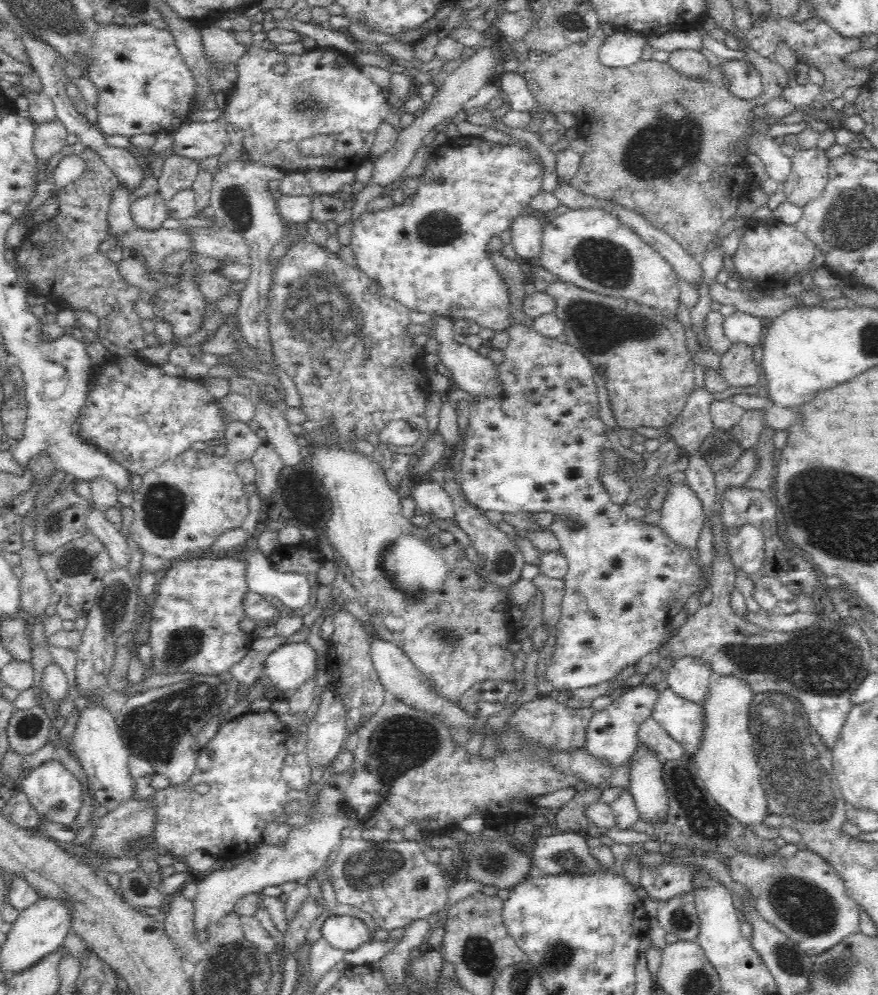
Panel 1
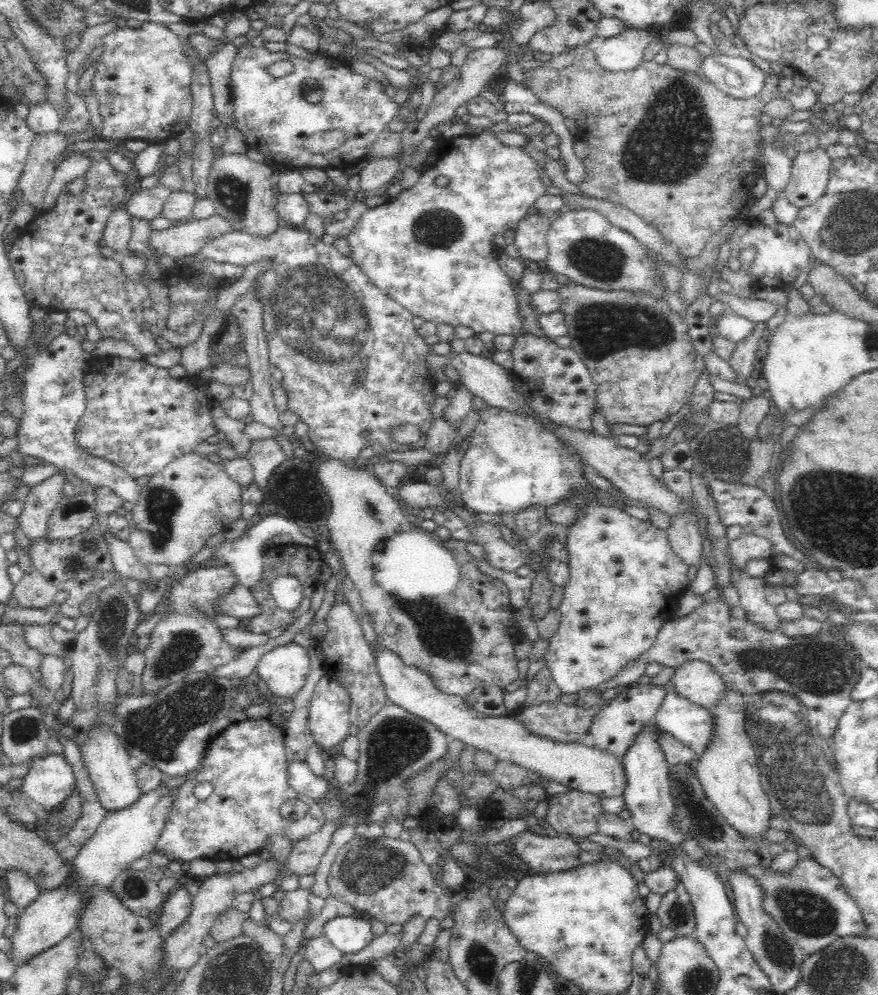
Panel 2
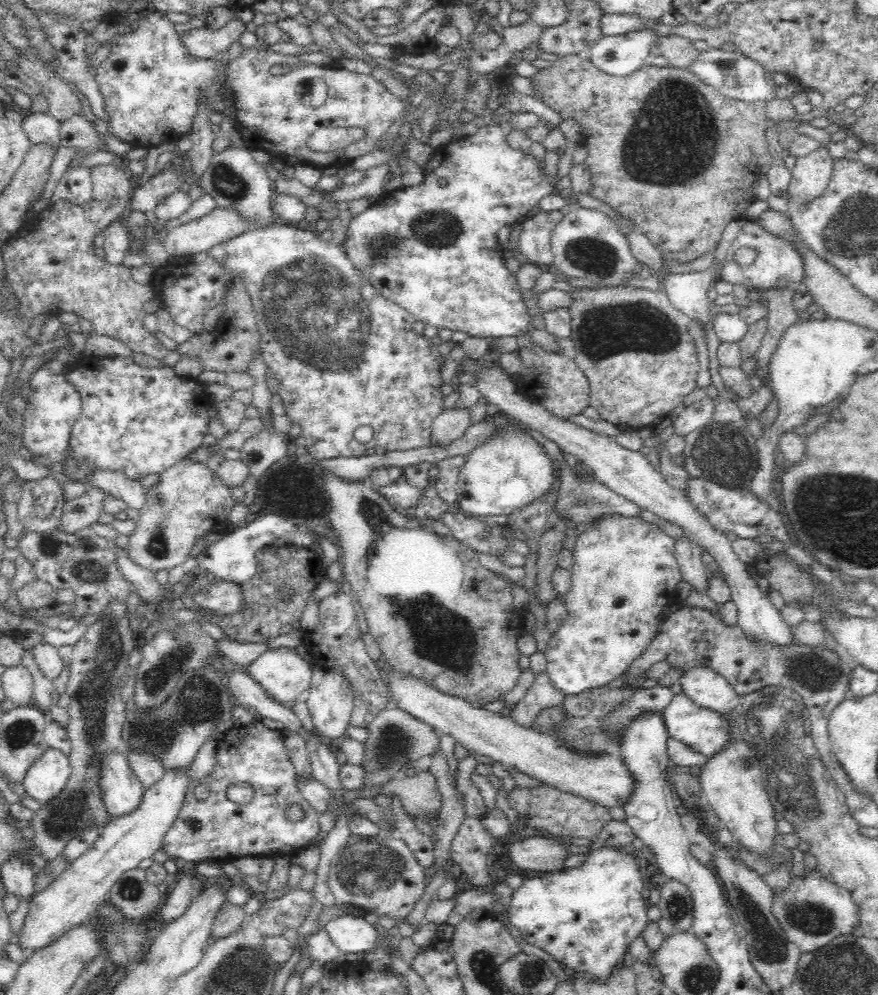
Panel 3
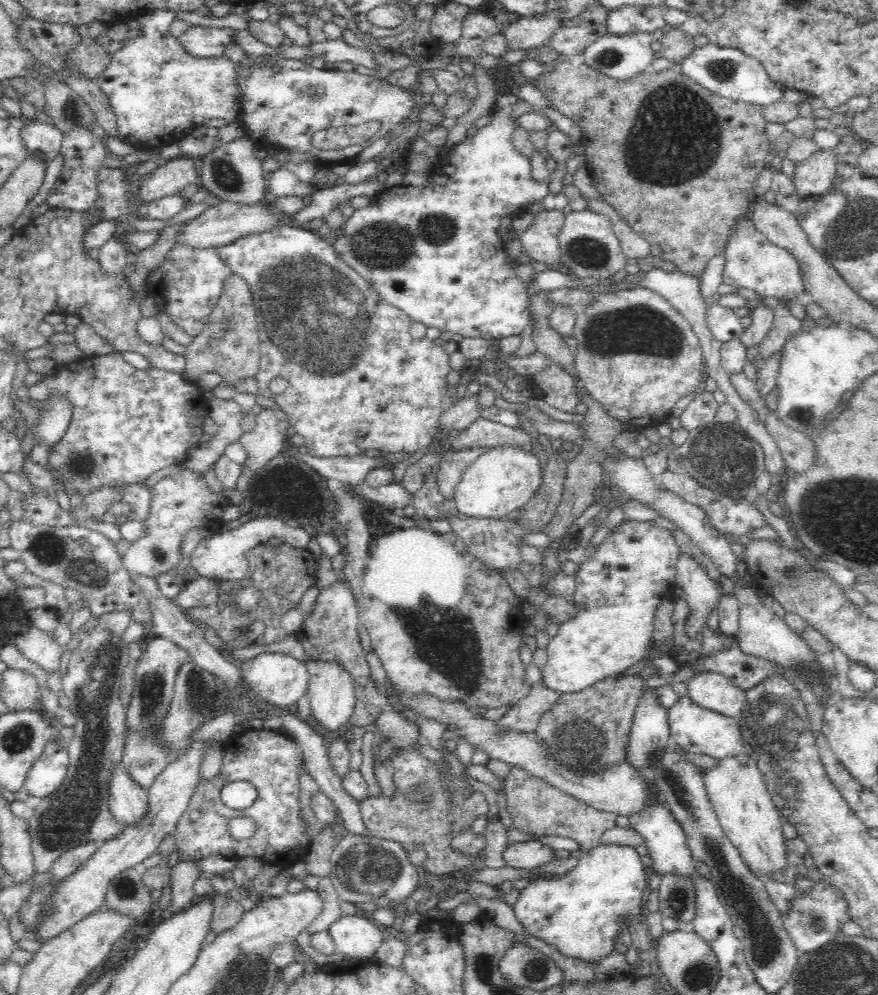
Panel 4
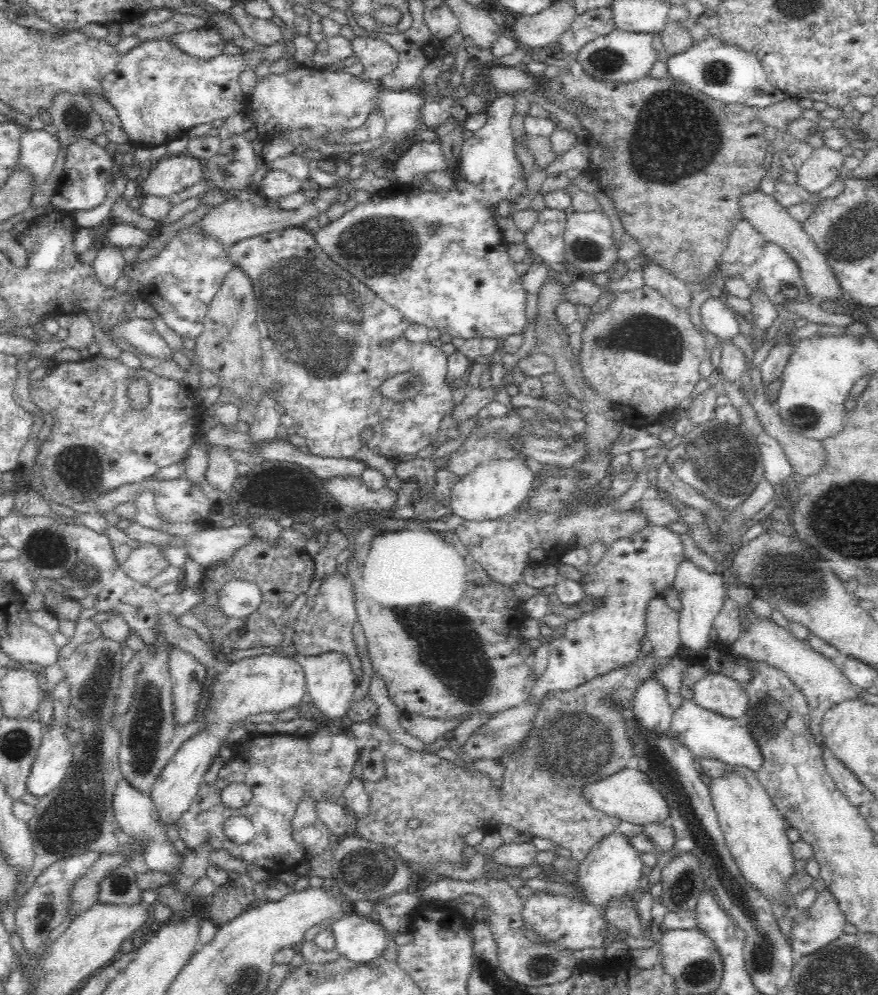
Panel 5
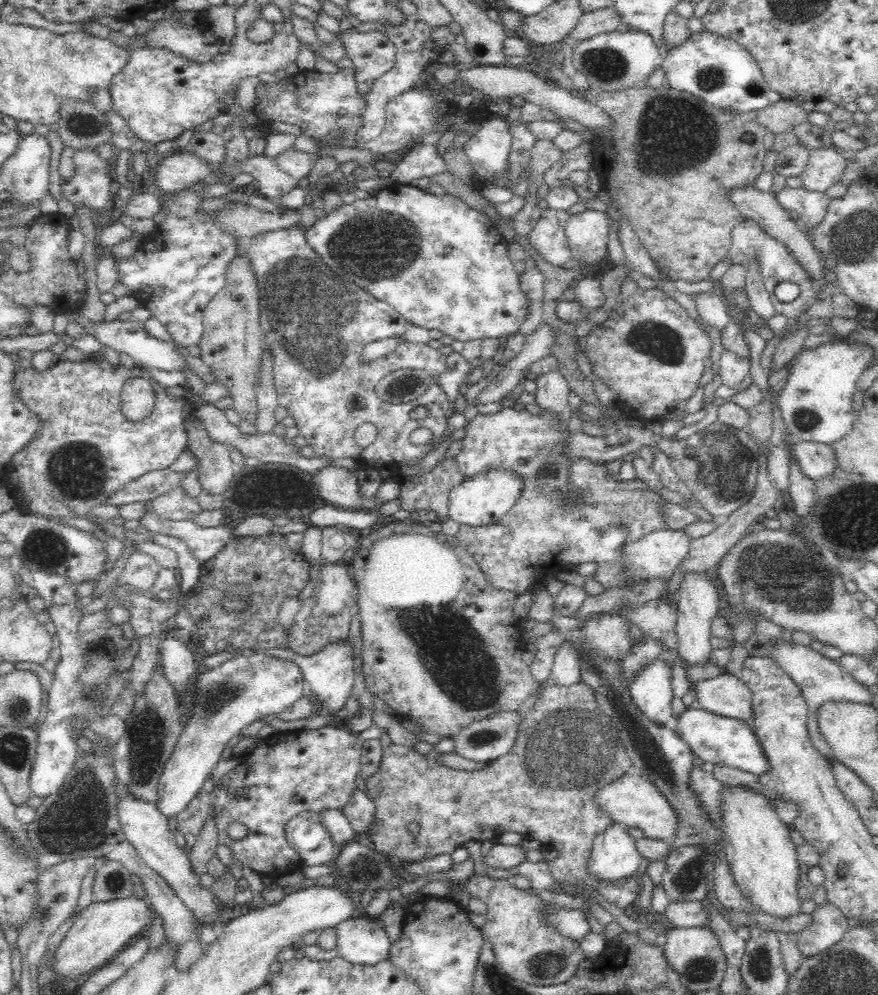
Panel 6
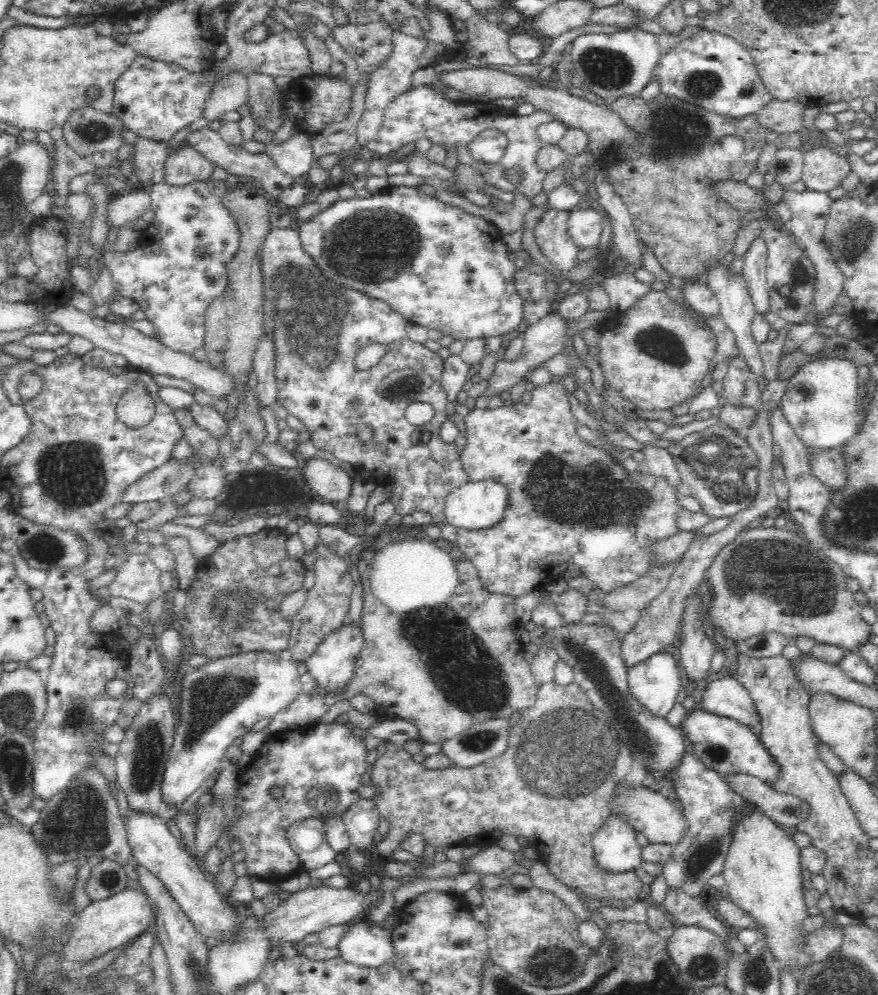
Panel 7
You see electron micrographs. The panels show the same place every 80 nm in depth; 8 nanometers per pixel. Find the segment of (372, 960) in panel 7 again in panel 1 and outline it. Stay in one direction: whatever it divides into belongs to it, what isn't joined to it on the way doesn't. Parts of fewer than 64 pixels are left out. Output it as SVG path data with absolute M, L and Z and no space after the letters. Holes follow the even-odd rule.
M349 914L326 917L322 923L321 936L332 947L344 952L356 950L360 944L371 940L369 930L364 922Z

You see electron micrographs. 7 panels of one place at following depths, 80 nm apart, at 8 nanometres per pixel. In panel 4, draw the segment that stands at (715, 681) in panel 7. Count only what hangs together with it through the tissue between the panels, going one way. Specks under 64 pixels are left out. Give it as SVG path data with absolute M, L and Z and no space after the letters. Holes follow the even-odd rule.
M697 671L685 683L687 695L702 708L736 718L745 705L746 691L734 686L723 674Z

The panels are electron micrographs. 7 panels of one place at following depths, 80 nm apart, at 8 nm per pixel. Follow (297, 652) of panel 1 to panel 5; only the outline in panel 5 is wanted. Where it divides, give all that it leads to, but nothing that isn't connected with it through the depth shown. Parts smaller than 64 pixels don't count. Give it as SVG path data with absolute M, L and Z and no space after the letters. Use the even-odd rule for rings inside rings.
M282 653L245 657L229 663L226 672L215 674L210 682L208 709L202 714L202 720L206 721L206 730L192 736L180 746L149 792L161 826L167 831L189 809L198 787L204 782L204 774L218 756L220 747L226 743L226 736L231 728L236 724L243 724L244 718L250 715L277 713L300 706L306 690L302 665L294 657Z

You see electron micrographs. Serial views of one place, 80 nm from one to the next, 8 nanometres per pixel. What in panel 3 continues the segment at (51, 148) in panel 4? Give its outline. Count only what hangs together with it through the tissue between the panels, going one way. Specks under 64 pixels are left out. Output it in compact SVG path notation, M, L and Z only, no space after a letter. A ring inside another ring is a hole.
M50 109L44 112L30 112L24 117L23 128L31 145L56 144L60 145L60 121L50 113Z

